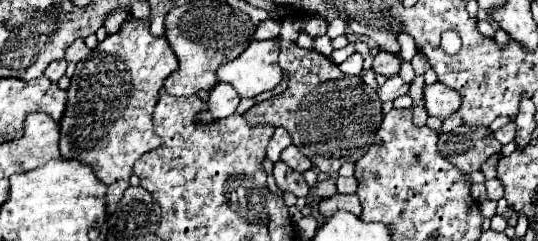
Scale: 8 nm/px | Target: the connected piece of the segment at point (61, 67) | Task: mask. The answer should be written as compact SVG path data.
M66 60L52 62L52 64L46 68L44 76L46 76L46 78L50 78L52 82L58 82L58 80L60 80L60 78L66 74L66 66L68 66L68 62L66 62Z

